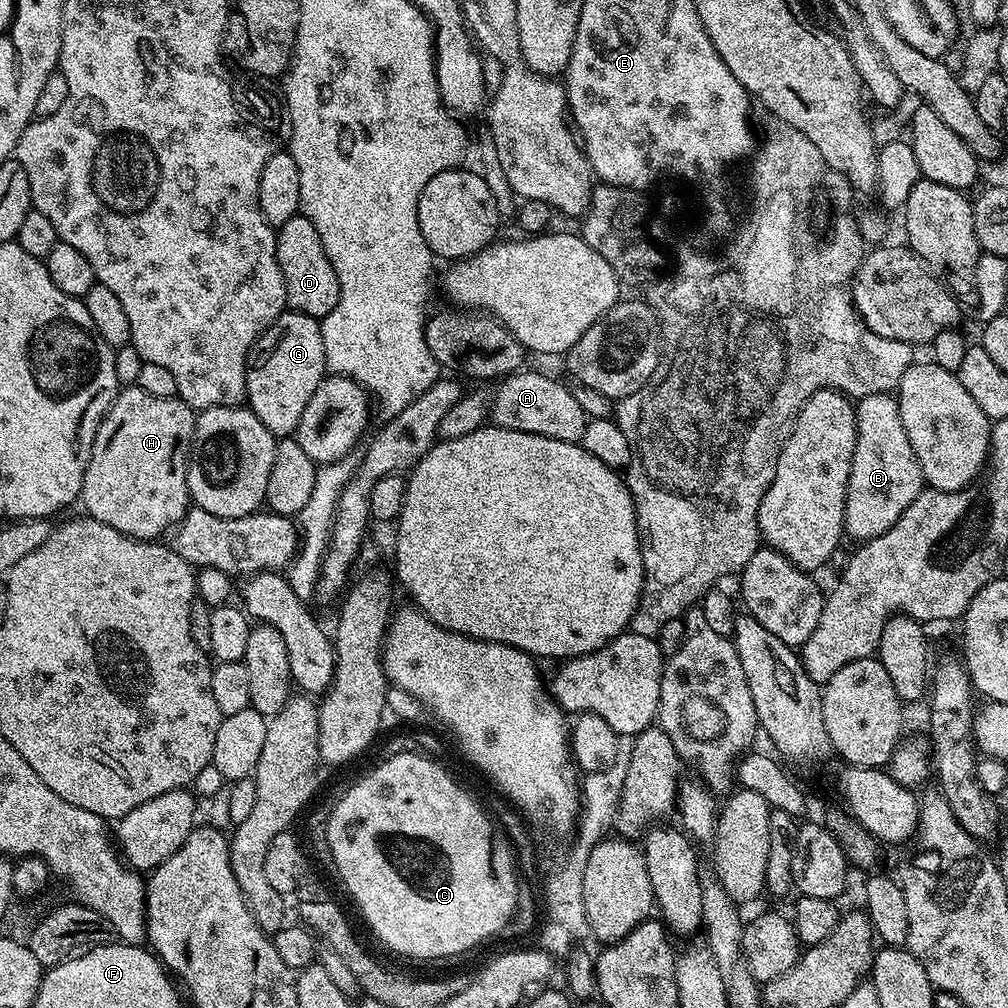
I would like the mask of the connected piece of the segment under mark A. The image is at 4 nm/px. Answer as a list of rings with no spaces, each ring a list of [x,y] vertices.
[[[521,370],[503,377],[492,397],[490,420],[495,427],[518,430],[526,434],[538,434],[562,442],[575,444],[580,441],[586,430],[589,418],[584,415],[577,399],[567,383],[559,384],[540,372]]]

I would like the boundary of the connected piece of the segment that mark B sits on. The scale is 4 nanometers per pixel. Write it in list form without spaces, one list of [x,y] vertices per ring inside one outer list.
[[[879,392],[878,394],[870,394],[869,396],[861,396],[855,401],[856,410],[856,445],[854,446],[854,458],[850,466],[850,482],[846,490],[846,506],[844,507],[844,530],[849,537],[853,536],[856,542],[865,540],[873,540],[882,534],[886,534],[890,530],[890,526],[894,526],[894,522],[898,522],[898,518],[902,518],[902,514],[906,510],[906,506],[910,506],[910,502],[914,502],[914,498],[918,498],[918,494],[923,492],[926,487],[926,481],[918,458],[914,454],[914,450],[910,446],[910,438],[906,438],[906,426],[902,426],[902,414],[900,413],[900,402],[895,395]]]

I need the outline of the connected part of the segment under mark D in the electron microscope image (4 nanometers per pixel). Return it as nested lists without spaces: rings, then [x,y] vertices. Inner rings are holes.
[[[302,214],[290,218],[276,232],[276,257],[282,270],[282,278],[286,282],[286,298],[288,308],[307,316],[323,318],[338,306],[340,287],[334,274],[334,266],[322,246],[322,238],[318,238],[318,230],[314,230],[314,222]]]

